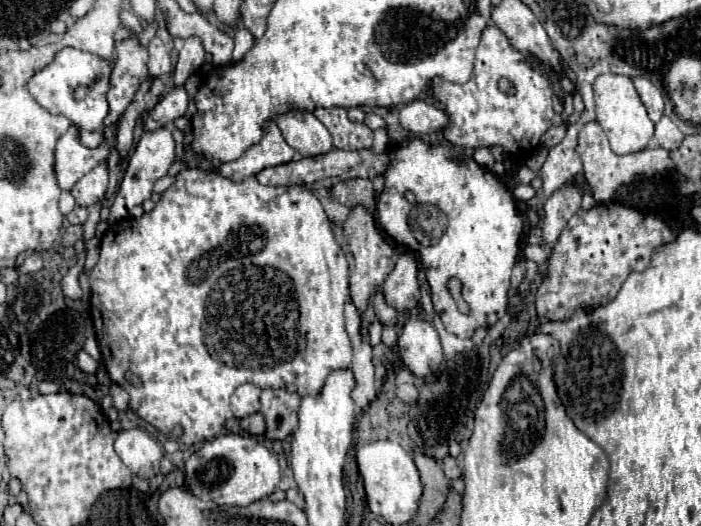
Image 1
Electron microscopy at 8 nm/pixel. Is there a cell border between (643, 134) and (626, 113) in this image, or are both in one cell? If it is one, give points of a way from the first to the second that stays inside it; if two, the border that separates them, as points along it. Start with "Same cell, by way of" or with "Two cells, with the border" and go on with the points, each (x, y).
Same cell, by way of (634, 124)

